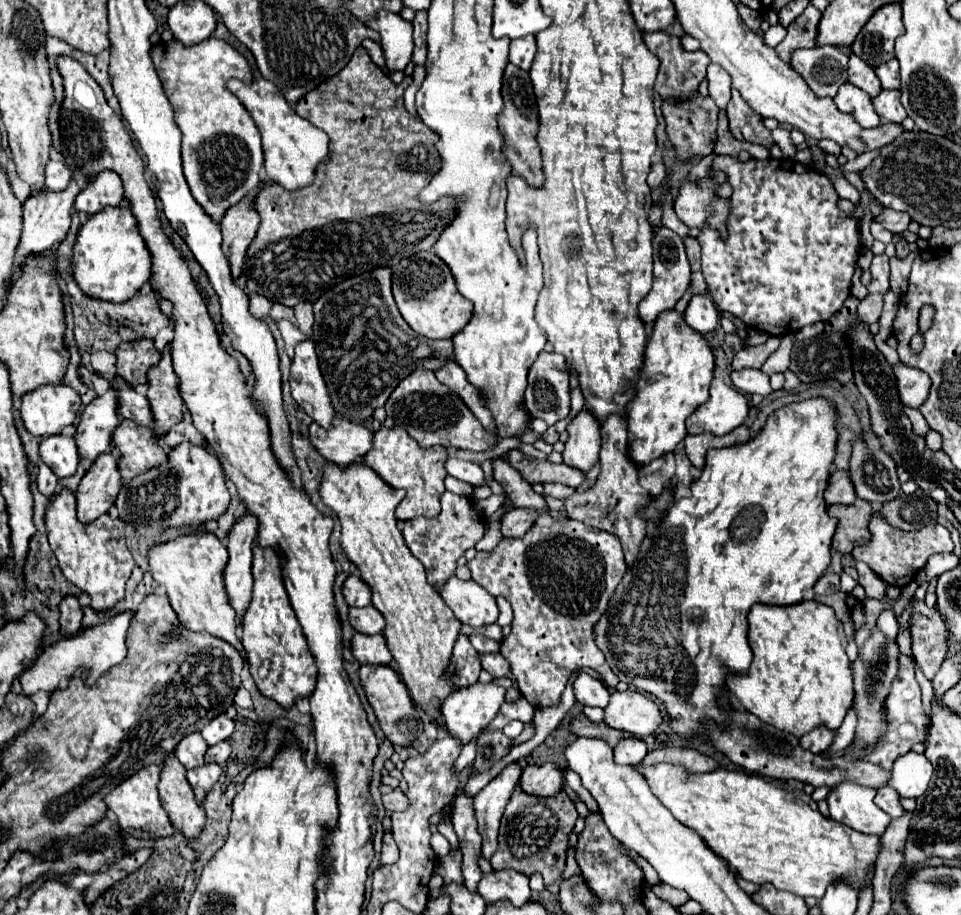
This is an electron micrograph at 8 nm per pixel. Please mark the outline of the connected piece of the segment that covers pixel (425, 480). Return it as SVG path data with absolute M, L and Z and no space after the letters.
M382 426L374 432L374 446L366 454L366 464L376 470L392 488L404 488L406 496L396 508L398 520L410 520L416 516L436 516L440 512L440 498L444 494L444 478L448 476L444 462L448 460L446 448L420 448L408 432L402 428L386 428Z

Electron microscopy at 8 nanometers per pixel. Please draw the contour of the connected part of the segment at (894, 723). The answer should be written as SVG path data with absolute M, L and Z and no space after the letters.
M900 654L900 670L892 682L892 692L884 702L884 714L888 716L888 732L876 742L876 748L868 748L868 752L864 752L864 760L890 770L898 756L904 756L916 742L926 738L926 714L920 700L920 686L914 678L914 662L906 654Z

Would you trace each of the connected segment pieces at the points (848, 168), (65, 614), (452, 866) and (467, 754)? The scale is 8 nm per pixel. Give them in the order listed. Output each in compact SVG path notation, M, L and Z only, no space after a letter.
M876 149L870 152L865 152L858 155L854 160L848 161L842 166L843 172L859 172L864 170L874 160L875 156L878 155L880 149Z
M66 596L60 602L60 630L80 630L82 608L74 596Z
M450 852L448 856L440 858L436 864L436 874L440 874L444 878L444 882L454 882L454 884L462 884L462 876L460 876L460 864L462 864L462 854L460 852Z
M477 738L473 739L462 748L462 752L454 763L454 768L452 768L454 772L460 773L466 766L473 763L477 753L476 744Z

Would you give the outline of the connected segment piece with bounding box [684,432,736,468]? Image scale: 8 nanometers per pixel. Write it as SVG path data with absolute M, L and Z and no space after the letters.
M736 432L728 434L728 436L712 436L712 434L698 434L698 436L686 436L686 454L692 462L692 466L702 468L704 466L704 456L706 450L710 448L722 448L726 444L736 442Z

